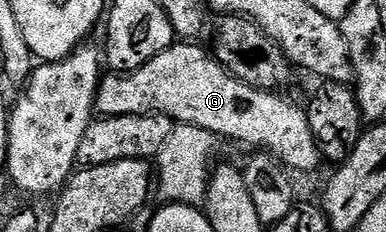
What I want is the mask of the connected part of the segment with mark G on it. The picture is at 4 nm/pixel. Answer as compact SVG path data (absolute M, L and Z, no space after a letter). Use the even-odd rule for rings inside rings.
M176 42L170 48L157 54L145 66L129 74L107 74L99 81L95 95L95 109L100 117L104 116L167 116L176 125L195 124L201 130L214 132L224 140L236 140L239 144L253 144L283 161L288 169L311 172L321 164L319 147L309 130L307 113L298 108L291 100L286 100L278 91L266 92L245 82L236 80L219 65L210 51L202 48L199 42Z

